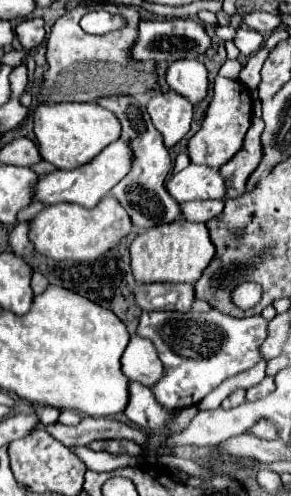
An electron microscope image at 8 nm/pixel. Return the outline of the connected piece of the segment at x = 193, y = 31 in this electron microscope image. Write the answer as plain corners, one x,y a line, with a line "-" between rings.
172,18
172,20
142,20
138,24
136,42
130,48
130,56
138,62
174,62
182,58
200,58
210,48
210,36
206,30
190,18

